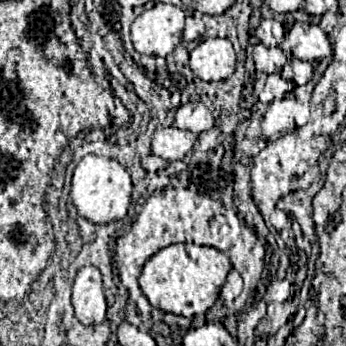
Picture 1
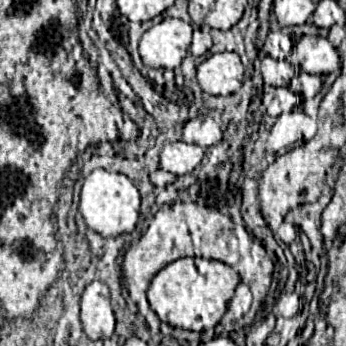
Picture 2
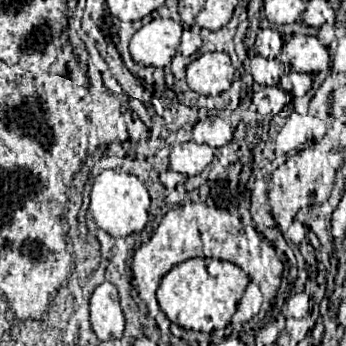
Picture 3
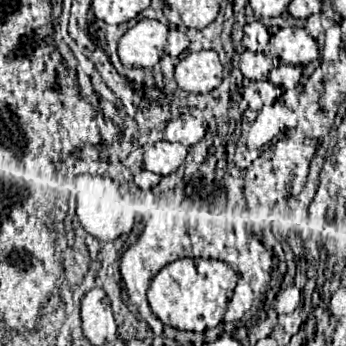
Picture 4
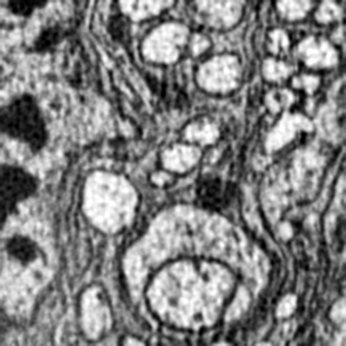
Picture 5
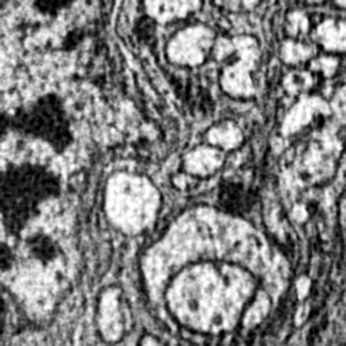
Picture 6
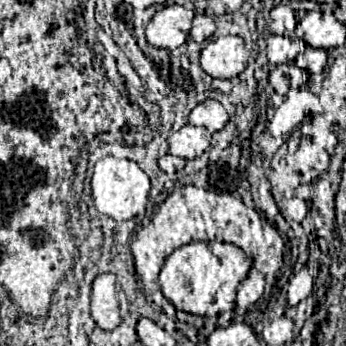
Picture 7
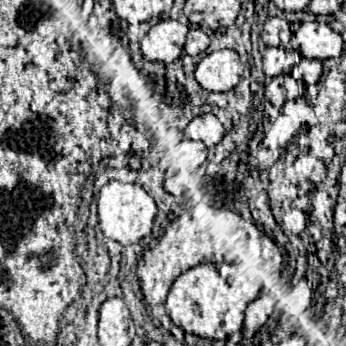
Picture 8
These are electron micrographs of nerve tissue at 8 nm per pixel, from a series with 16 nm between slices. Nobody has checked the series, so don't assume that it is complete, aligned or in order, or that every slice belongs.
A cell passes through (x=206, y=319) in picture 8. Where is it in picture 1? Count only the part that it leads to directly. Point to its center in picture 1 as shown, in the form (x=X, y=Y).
(x=183, y=280)

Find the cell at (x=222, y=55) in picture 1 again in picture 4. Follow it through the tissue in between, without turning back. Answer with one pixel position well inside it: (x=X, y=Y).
(x=198, y=73)

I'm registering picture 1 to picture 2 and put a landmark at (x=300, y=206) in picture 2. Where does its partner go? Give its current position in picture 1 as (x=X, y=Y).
(x=291, y=192)

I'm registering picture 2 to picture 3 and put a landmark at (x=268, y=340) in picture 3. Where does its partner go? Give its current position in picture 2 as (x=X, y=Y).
(x=258, y=339)

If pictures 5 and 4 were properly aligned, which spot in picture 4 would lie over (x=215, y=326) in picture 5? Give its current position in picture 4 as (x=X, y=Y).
(x=218, y=325)

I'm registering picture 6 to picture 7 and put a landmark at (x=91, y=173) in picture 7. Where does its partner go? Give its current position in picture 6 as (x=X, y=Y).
(x=103, y=186)

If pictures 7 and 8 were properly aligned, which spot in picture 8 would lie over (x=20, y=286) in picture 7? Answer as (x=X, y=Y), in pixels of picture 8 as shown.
(x=28, y=312)

